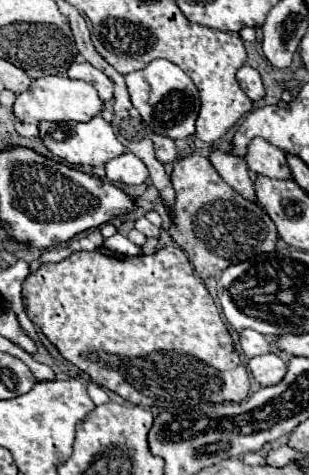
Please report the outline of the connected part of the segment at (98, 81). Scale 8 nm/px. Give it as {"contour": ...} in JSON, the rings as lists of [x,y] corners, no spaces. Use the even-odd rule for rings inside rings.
{"contour":[[[73,63],[67,73],[69,73],[71,79],[81,79],[81,81],[91,83],[97,89],[101,101],[111,101],[113,99],[111,81],[107,79],[107,75],[103,75],[103,71],[95,69],[91,63]]]}

